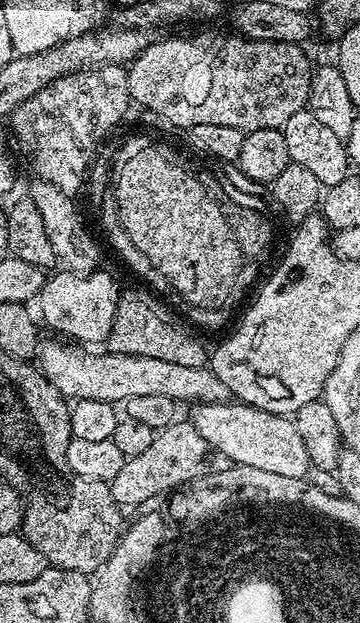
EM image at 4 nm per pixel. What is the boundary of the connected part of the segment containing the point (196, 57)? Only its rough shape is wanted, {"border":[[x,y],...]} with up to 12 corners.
{"border":[[155,39],[126,68],[154,118],[281,130],[310,102],[292,42]]}

